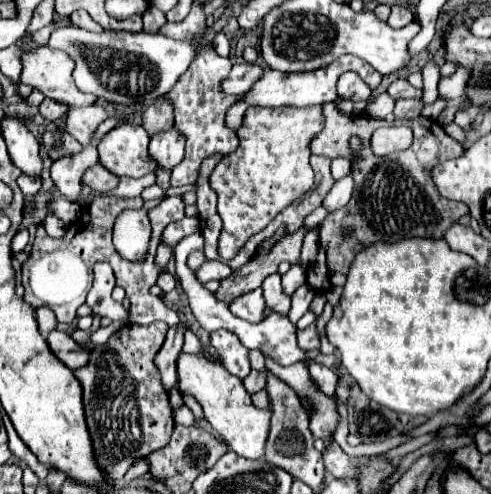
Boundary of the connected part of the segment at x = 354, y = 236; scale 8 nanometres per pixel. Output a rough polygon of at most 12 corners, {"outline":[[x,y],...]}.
{"outline":[[432,118],[408,150],[362,150],[322,222],[312,290],[342,286],[374,242],[442,238],[468,214],[432,180],[460,144]]}

